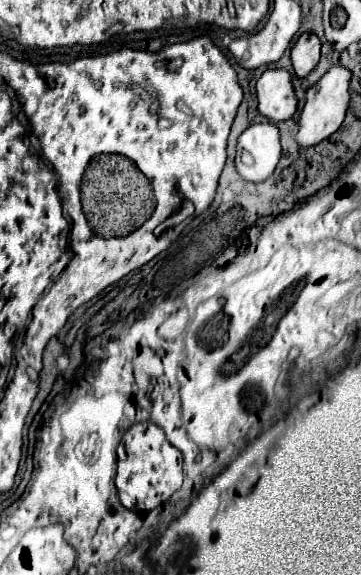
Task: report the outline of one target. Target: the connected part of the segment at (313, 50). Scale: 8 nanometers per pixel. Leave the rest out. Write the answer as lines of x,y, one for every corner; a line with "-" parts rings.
306,32
302,34
294,48
290,50
290,60
292,60
292,68
294,68
294,74
298,78
306,78
318,64
320,60
320,40
318,36

